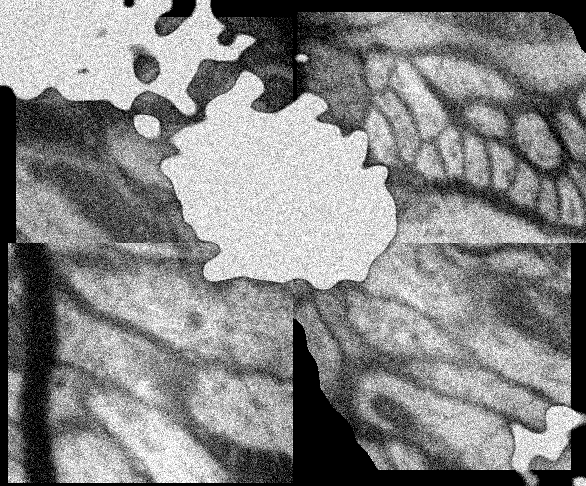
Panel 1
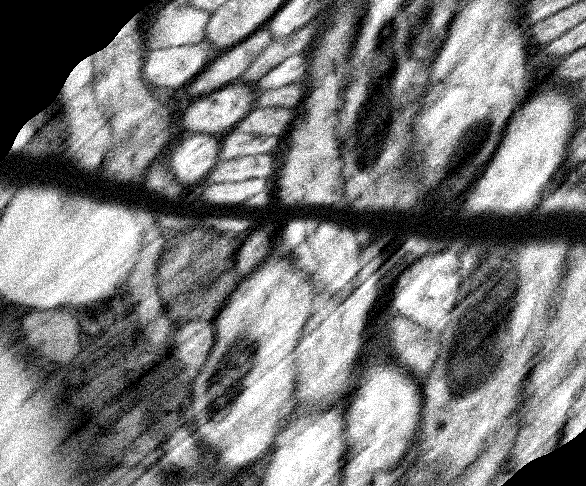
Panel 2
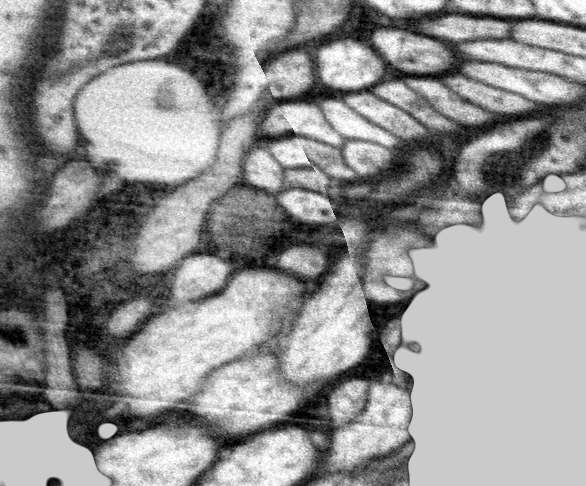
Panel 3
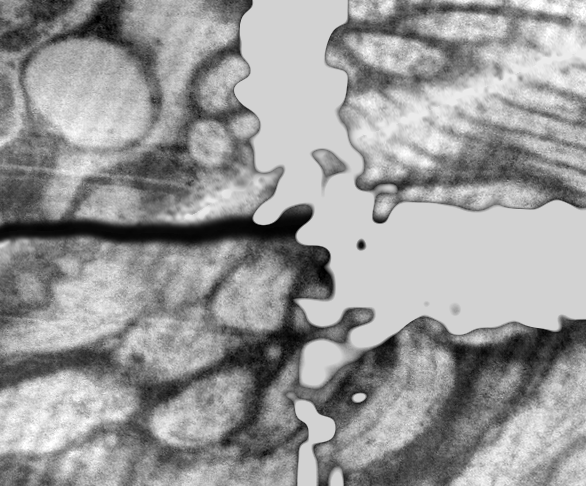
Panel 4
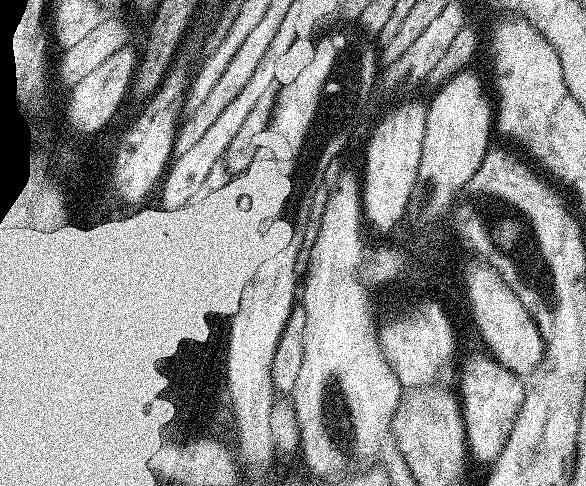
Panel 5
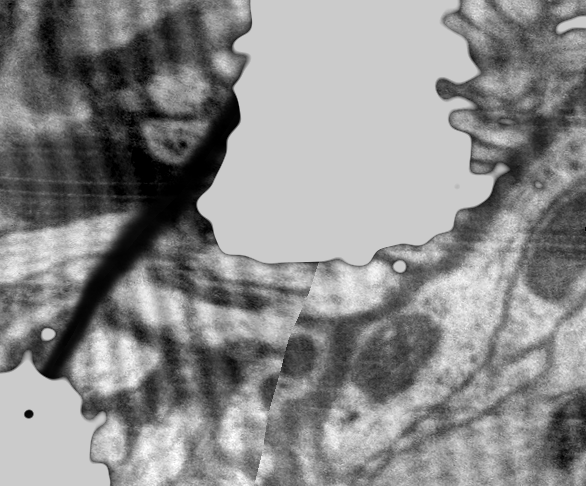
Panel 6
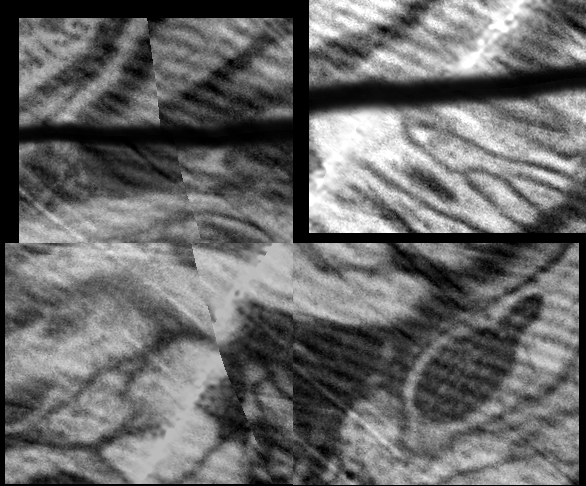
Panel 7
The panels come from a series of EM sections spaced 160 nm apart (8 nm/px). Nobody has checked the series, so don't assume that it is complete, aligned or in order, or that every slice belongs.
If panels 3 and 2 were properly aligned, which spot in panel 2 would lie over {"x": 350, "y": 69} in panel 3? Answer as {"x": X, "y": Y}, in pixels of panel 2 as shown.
{"x": 198, "y": 154}

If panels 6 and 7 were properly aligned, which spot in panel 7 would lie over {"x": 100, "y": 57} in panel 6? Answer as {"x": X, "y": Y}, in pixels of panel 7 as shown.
{"x": 216, "y": 61}

